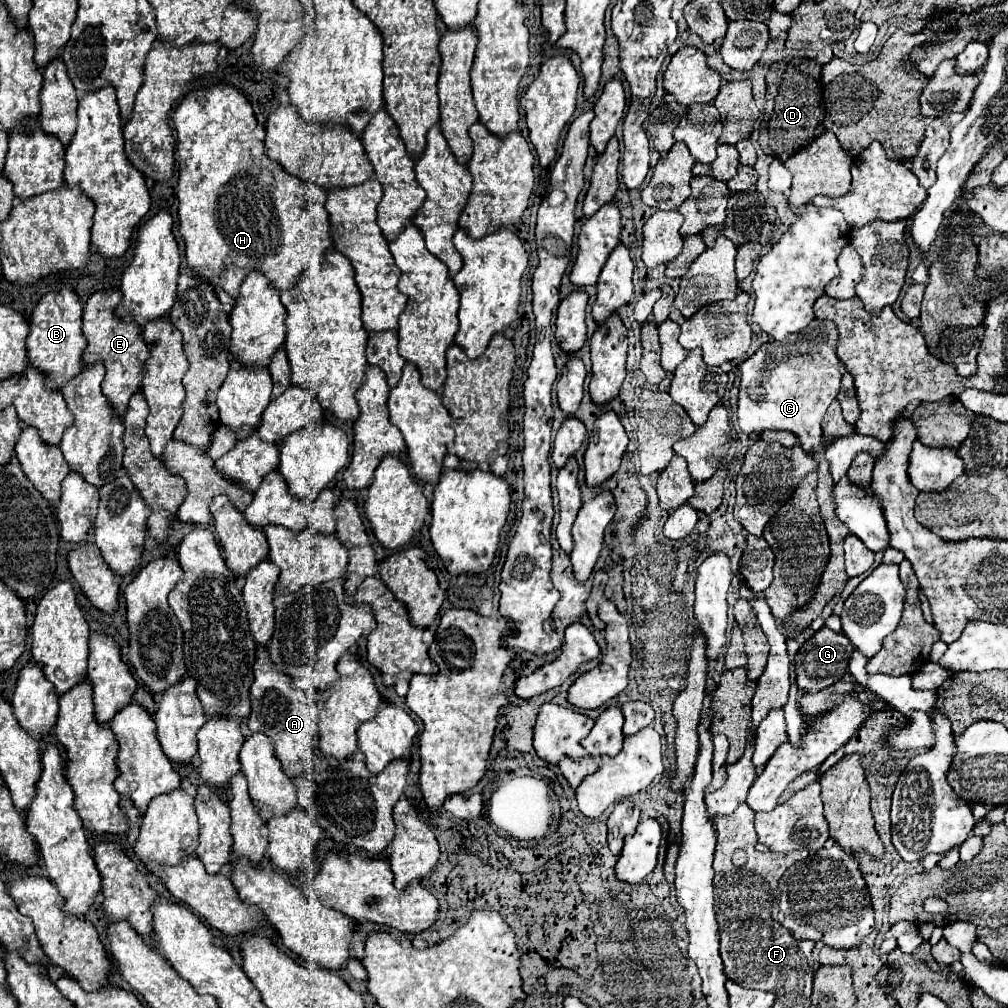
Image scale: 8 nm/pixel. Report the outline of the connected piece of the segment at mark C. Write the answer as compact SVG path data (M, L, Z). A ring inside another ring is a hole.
M815 319L803 331L787 335L783 341L771 339L763 343L747 361L739 365L741 385L737 401L737 421L743 433L761 433L765 429L785 429L795 433L807 455L811 455L813 459L829 459L835 483L839 483L839 479L847 475L857 453L869 453L877 461L885 449L879 439L865 437L859 433L837 439L833 445L823 445L821 421L827 411L827 405L833 403L841 387L839 359L835 353L837 337L839 331L835 323Z

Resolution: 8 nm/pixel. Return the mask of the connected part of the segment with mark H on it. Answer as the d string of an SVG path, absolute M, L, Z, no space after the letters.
M215 83L209 89L191 91L175 109L173 125L179 139L179 233L185 241L187 265L203 281L221 287L237 299L247 271L259 271L267 277L271 287L277 291L287 291L299 283L305 269L321 267L325 255L333 249L329 217L325 211L327 193L319 187L303 183L303 179L293 179L287 171L283 171L283 167L271 163L271 159L263 155L265 145L253 133L257 119L247 97L239 89Z

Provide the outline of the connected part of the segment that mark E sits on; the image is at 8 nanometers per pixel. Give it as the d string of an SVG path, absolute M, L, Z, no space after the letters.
M97 291L89 297L83 311L83 335L87 339L87 349L83 353L83 363L93 365L103 361L107 375L101 383L103 395L107 395L109 405L115 415L123 415L127 411L129 399L141 391L141 381L145 373L145 361L149 359L149 349L143 343L141 329L133 323L123 323L115 317L115 307L121 303L119 291Z

